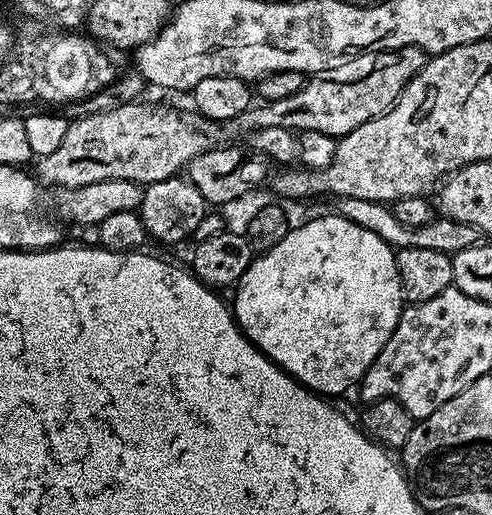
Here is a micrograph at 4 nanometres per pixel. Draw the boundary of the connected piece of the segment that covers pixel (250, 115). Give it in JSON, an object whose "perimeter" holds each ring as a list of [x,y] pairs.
{"perimeter":[[[406,46],[395,52],[379,53],[377,60],[380,61],[361,80],[348,80],[345,84],[339,84],[336,80],[328,80],[332,78],[312,78],[304,83],[302,90],[290,94],[290,98],[278,98],[278,102],[266,100],[253,103],[251,108],[238,114],[238,118],[229,120],[207,120],[195,110],[179,112],[176,108],[151,108],[145,102],[118,106],[118,110],[106,110],[102,114],[83,116],[69,123],[66,138],[62,138],[62,146],[58,146],[54,154],[46,154],[35,161],[35,175],[56,188],[90,186],[90,182],[107,180],[133,180],[147,186],[181,173],[189,161],[204,151],[237,141],[238,136],[245,137],[249,132],[266,130],[266,126],[282,126],[297,134],[321,132],[337,138],[345,136],[350,134],[350,130],[362,126],[362,122],[370,122],[396,105],[405,86],[424,69],[426,53],[421,48]]]}

